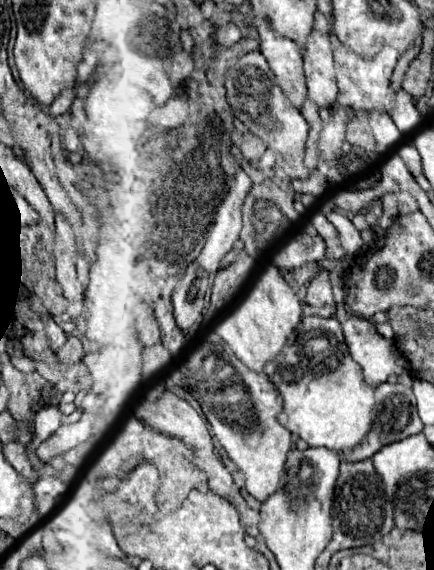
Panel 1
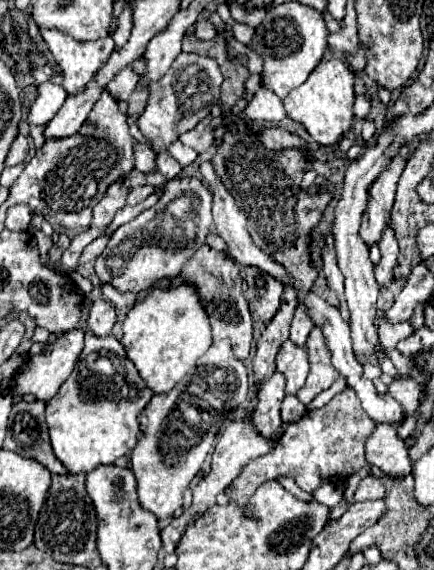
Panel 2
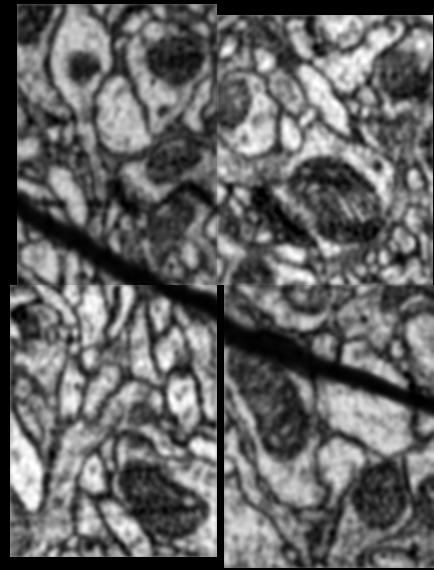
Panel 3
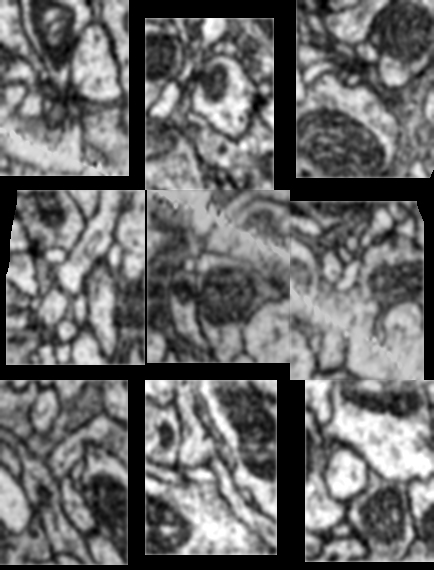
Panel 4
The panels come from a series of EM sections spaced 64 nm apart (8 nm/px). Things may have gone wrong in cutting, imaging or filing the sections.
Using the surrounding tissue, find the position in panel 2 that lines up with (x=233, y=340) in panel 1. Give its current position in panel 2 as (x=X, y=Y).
(x=187, y=361)

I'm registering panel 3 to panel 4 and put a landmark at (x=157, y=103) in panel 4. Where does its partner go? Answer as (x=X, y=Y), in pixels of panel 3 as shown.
(x=190, y=110)

